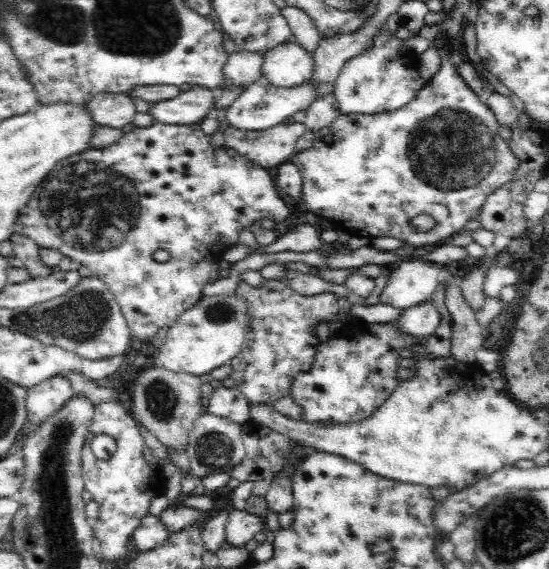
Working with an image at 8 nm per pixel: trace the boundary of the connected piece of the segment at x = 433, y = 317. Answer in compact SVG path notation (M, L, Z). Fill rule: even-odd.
M433 301L408 307L399 317L399 329L408 335L427 337L432 335L441 322L441 315L433 305Z

